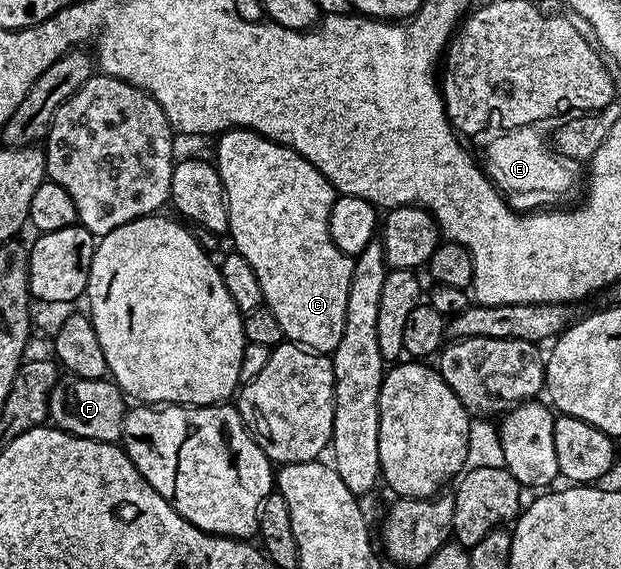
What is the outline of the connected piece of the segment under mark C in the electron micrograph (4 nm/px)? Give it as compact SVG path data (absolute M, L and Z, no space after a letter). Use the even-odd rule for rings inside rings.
M223 131L216 142L218 148L212 159L224 185L230 222L228 239L234 242L233 250L239 251L244 261L252 265L252 273L260 280L264 305L276 313L283 336L300 347L332 353L340 345L340 337L344 337L348 285L352 285L354 268L354 259L336 249L328 233L328 217L336 198L333 185L303 155L255 131Z

